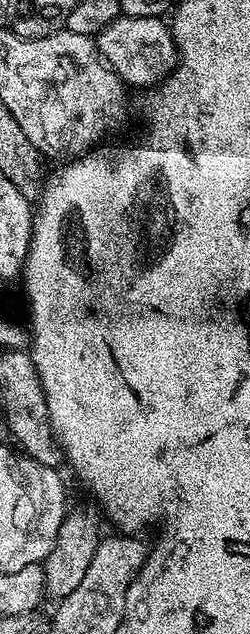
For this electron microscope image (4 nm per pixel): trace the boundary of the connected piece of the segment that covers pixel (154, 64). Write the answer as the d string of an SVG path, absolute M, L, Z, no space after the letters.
M138 16L115 18L95 35L94 43L100 57L108 63L108 67L124 81L125 87L128 88L159 86L171 74L178 61L172 31L164 18L139 18Z

